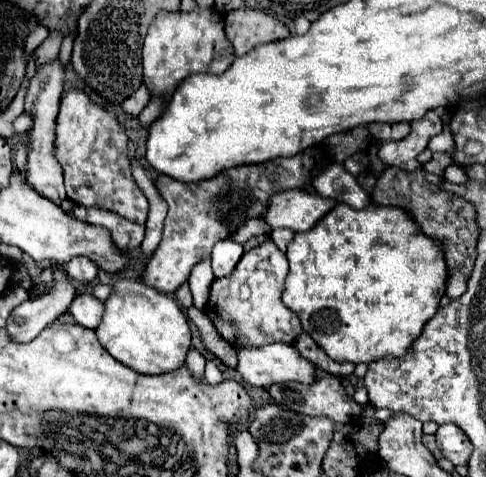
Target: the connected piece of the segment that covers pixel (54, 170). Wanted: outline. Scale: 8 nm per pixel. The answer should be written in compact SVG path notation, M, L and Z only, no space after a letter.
M54 59L50 63L40 65L36 75L30 79L30 87L24 99L24 111L32 117L32 129L28 131L28 161L26 161L26 181L46 199L60 205L66 199L64 181L62 181L62 169L56 161L56 117L58 117L58 105L64 91L64 67L60 59Z

